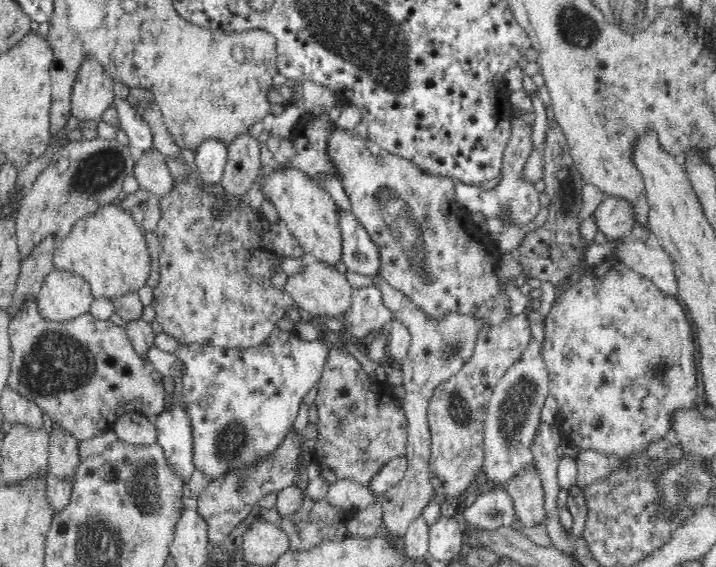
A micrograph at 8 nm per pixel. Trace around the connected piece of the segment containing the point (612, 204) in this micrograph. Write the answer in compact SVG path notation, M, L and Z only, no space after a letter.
M605 196L601 202L593 214L598 231L602 232L608 241L617 240L624 236L626 231L634 228L632 207L629 203L614 196Z

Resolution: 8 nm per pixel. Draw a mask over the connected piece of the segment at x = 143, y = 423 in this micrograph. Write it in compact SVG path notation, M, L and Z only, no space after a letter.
M136 411L117 418L113 431L118 439L130 444L149 445L157 442L157 428L154 428L152 419Z

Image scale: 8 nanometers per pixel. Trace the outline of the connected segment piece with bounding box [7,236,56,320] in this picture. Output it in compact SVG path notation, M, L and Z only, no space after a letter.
M52 236L44 238L32 254L21 260L21 270L17 279L17 286L14 296L7 312L10 320L13 319L14 312L19 308L23 301L36 298L41 289L45 277L53 272L55 264L53 255L56 248L56 241Z

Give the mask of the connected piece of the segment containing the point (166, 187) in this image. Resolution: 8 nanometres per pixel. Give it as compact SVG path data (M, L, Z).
M156 149L144 152L144 156L135 163L132 175L142 189L159 197L170 192L173 184L164 156Z

